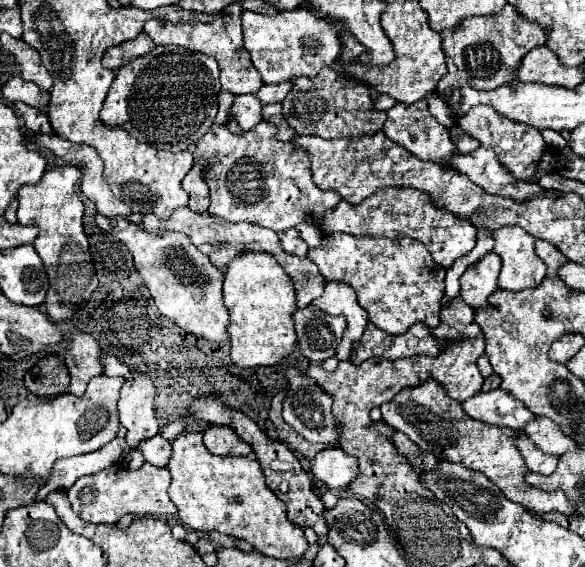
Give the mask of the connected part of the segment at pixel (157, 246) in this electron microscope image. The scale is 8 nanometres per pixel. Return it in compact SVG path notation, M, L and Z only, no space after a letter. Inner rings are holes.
M97 214L97 222L101 230L111 232L117 240L121 240L129 252L133 254L135 268L145 280L151 296L157 300L157 308L173 318L183 330L201 336L211 342L225 342L229 340L227 326L229 326L229 310L223 304L221 284L223 284L223 270L211 264L211 260L199 250L193 248L189 236L173 230L165 230L159 234L147 232L143 226L131 224L125 218L105 218Z

